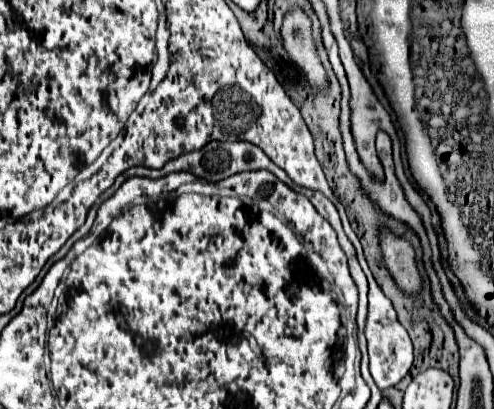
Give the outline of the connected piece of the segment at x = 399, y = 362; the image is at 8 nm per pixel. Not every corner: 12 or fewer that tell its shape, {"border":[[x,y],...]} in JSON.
{"border":[[369,279],[369,371],[381,391],[413,363],[413,345],[391,301]]}

